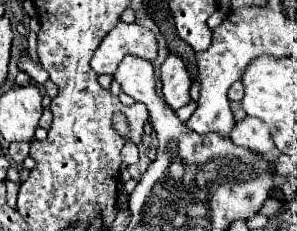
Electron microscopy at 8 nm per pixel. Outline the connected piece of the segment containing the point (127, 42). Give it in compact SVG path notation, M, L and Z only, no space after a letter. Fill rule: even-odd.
M118 22L96 48L90 62L92 70L96 74L114 74L118 62L126 54L136 54L152 62L158 54L158 44L154 34L140 24Z

